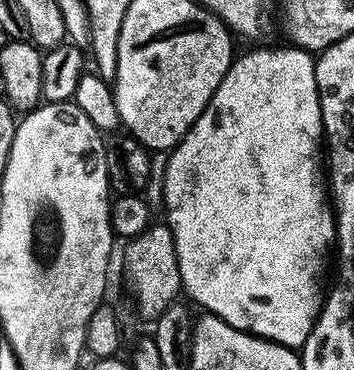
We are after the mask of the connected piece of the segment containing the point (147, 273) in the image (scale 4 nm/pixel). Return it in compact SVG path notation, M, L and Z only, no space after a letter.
M164 222L153 223L140 236L129 239L124 252L124 264L138 300L136 306L139 314L155 321L168 307L172 306L182 292L179 261L176 259L175 241L172 232Z

